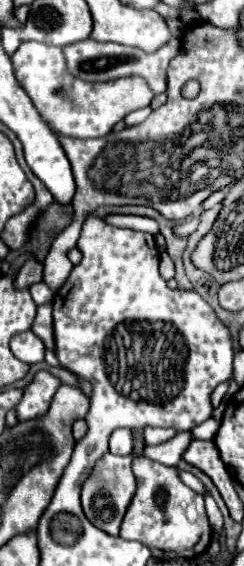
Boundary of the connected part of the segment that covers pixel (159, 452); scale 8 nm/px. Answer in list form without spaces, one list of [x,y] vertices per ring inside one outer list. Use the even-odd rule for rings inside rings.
[[[178,433],[176,437],[172,437],[166,443],[156,446],[146,445],[142,449],[142,455],[146,455],[151,460],[159,461],[159,463],[167,466],[176,467],[178,461],[180,461],[180,457],[184,455],[188,443],[190,443],[190,433]]]

